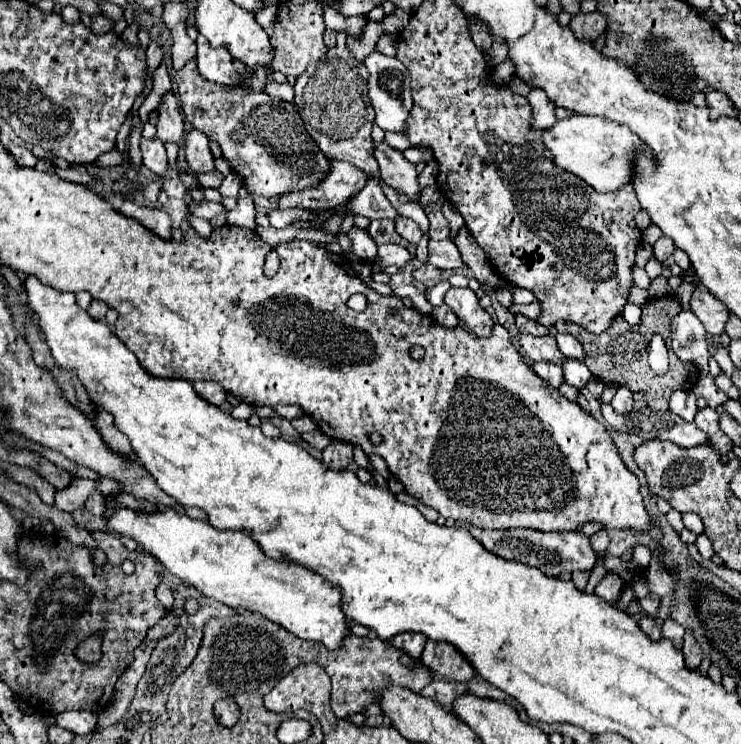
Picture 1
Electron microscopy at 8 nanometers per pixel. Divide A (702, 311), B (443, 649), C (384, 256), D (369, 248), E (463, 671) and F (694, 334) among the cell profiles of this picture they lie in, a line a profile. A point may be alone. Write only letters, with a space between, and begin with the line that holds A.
A
B E
C
D
F

